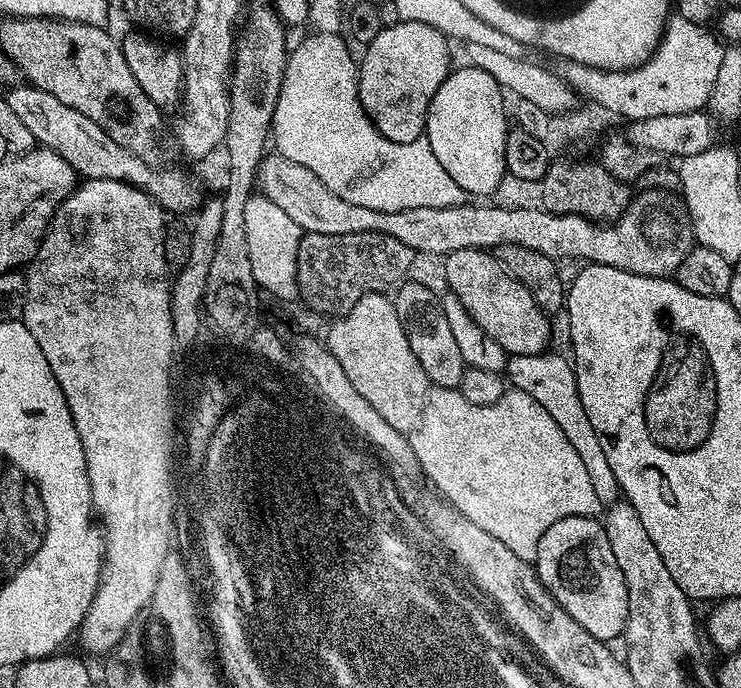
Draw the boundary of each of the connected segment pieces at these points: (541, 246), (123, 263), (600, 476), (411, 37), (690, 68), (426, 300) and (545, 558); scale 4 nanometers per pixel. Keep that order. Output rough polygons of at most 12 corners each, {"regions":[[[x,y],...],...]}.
{"regions":[[[279,154],[262,194],[301,233],[382,232],[413,253],[521,244],[668,278],[694,247],[676,206],[621,223],[484,202],[354,206]],[[85,179],[24,278],[104,569],[78,641],[137,623],[174,536],[164,209]],[[509,356],[515,391],[550,410],[590,470],[601,505],[622,493],[578,398],[573,361]],[[400,19],[358,60],[360,101],[390,142],[425,135],[454,68],[434,26]],[[674,12],[645,64],[568,62],[577,97],[628,122],[699,112],[721,37]],[[409,279],[394,292],[410,350],[437,388],[466,367],[444,305]],[[567,516],[534,567],[586,634],[623,637],[626,578],[599,519]]]}

